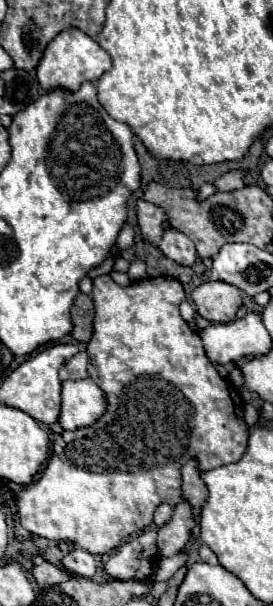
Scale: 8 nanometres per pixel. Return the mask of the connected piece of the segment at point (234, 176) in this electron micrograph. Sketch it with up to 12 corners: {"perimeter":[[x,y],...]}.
{"perimeter":[[230,171],[214,181],[218,191],[242,189],[242,171]]}

